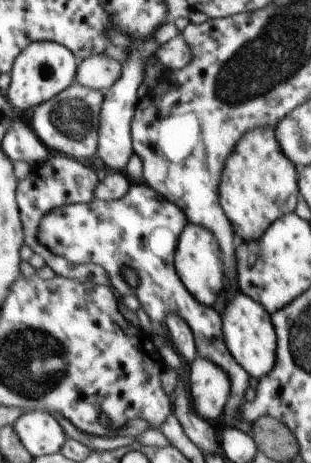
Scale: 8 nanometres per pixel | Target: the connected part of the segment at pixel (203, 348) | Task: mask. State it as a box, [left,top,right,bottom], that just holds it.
[38,180,252,434]

